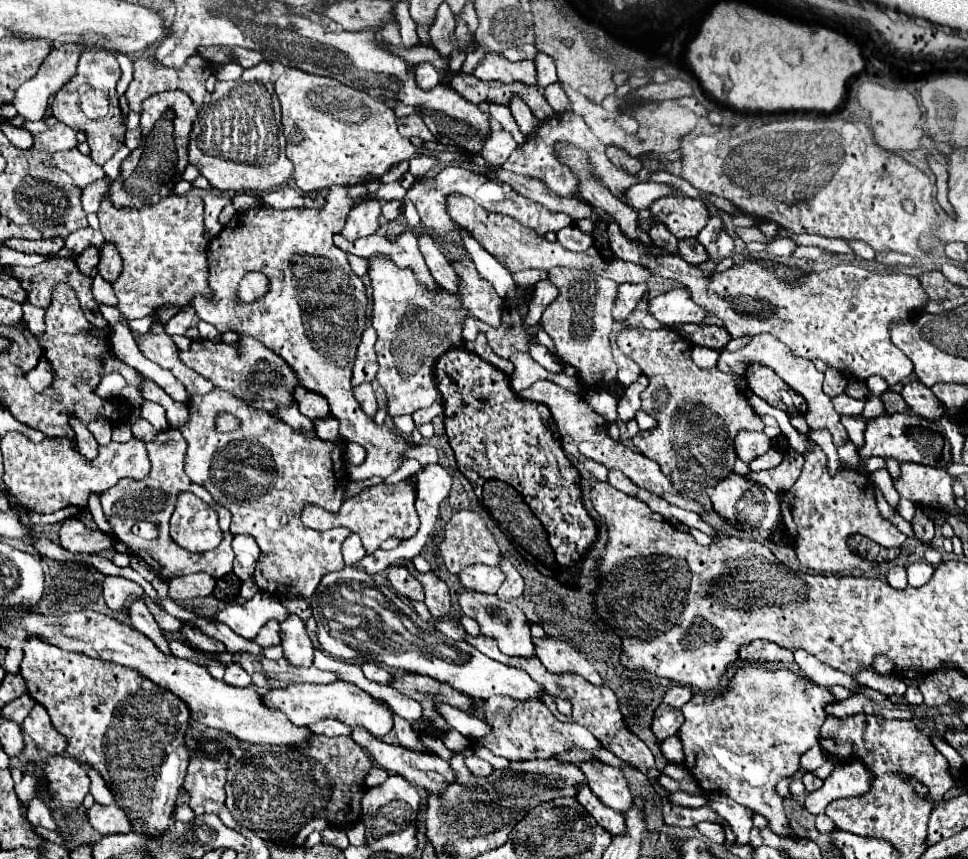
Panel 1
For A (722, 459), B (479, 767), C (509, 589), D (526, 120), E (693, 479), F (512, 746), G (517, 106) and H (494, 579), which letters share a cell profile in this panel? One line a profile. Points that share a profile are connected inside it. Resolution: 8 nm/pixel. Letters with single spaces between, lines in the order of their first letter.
A E
B
C
D G
F
H

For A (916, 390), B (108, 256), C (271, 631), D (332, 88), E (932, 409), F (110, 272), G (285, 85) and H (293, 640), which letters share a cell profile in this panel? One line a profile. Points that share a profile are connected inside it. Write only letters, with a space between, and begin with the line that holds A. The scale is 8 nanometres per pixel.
A E
B F
C
D G
H

